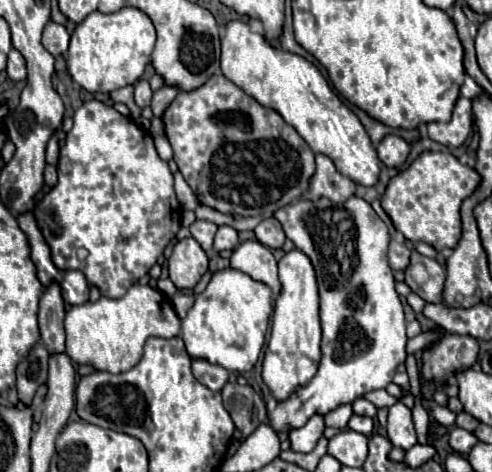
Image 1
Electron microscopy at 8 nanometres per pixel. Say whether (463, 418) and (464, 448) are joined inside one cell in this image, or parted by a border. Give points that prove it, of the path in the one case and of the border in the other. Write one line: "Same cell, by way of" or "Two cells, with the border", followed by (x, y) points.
Two cells, with the border (455, 425), (461, 427), (462, 429), (467, 429), (471, 432), (474, 432)

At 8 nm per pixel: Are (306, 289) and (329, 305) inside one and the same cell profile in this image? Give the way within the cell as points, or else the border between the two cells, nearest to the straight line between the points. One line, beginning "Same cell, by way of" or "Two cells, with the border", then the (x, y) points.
Two cells, with the border (309, 382), (316, 374), (321, 359), (320, 345), (322, 332), (319, 318), (319, 295), (312, 262), (302, 251), (295, 248)

